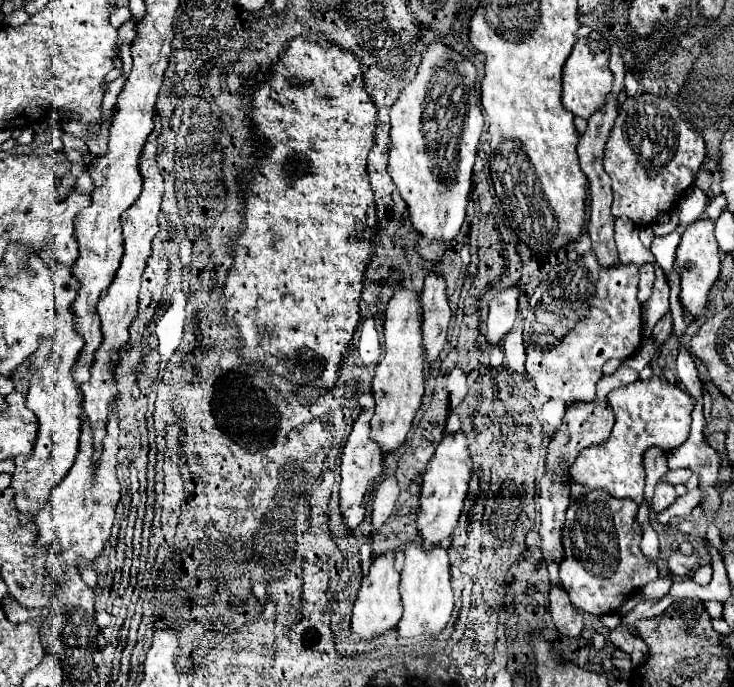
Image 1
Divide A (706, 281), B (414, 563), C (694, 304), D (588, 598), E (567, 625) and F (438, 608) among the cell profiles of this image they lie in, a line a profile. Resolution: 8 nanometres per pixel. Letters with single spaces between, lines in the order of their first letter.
A C
B F
D
E

